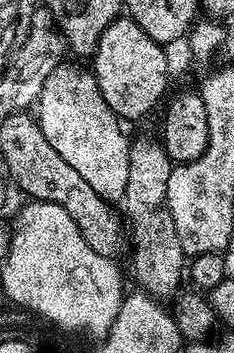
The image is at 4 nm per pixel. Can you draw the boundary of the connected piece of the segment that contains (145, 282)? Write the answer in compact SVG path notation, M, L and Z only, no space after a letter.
M157 139L132 140L128 152L129 181L122 199L122 212L130 229L132 272L140 283L137 284L139 291L148 293L157 302L168 302L181 291L180 283L186 280L186 257L168 209L168 183L174 165Z

